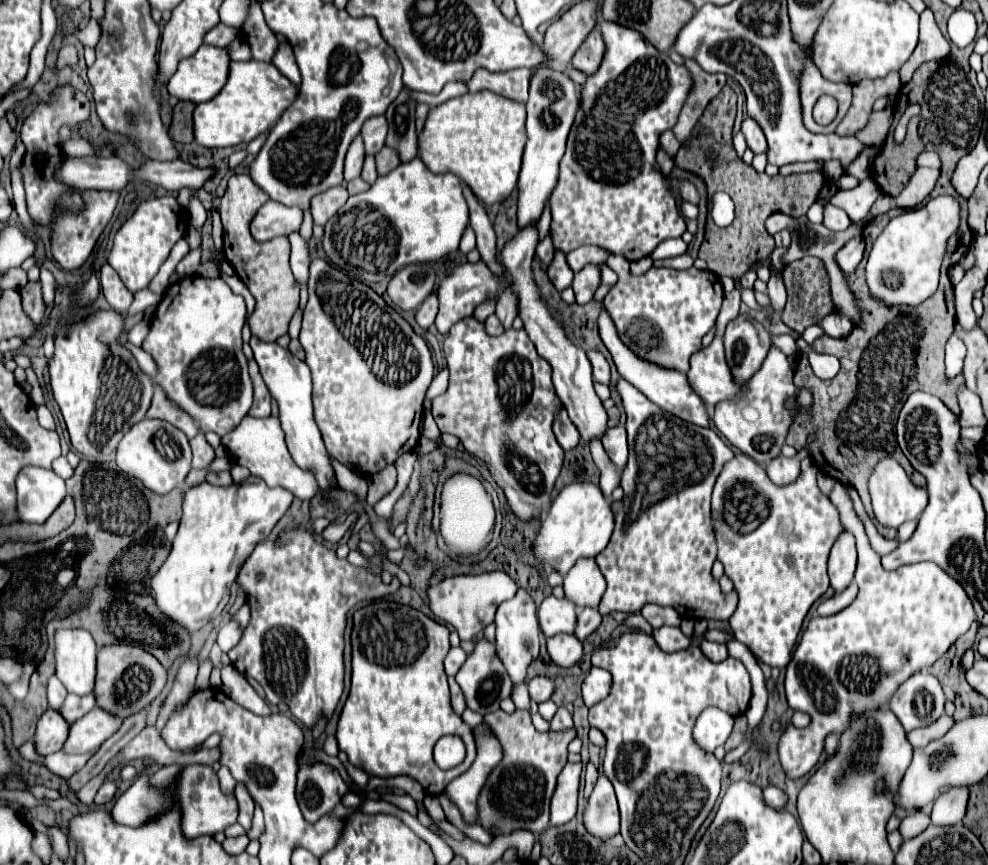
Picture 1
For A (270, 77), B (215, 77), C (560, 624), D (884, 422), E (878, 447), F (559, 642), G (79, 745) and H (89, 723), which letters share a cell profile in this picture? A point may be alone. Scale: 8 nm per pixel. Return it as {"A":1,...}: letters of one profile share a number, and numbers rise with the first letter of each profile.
{"A":1,"B":2,"C":3,"D":4,"E":4,"F":5,"G":6,"H":6}

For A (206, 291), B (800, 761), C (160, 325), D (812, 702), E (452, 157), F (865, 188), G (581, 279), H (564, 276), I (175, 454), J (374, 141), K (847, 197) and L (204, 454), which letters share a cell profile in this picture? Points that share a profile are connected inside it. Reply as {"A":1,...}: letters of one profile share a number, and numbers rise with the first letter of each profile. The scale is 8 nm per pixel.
{"A":1,"B":2,"C":1,"D":2,"E":3,"F":4,"G":5,"H":6,"I":7,"J":8,"K":4,"L":9}

